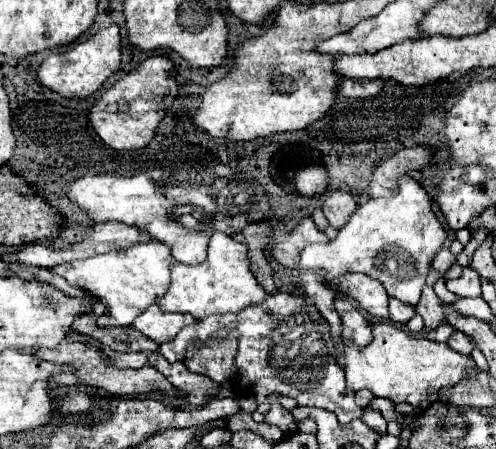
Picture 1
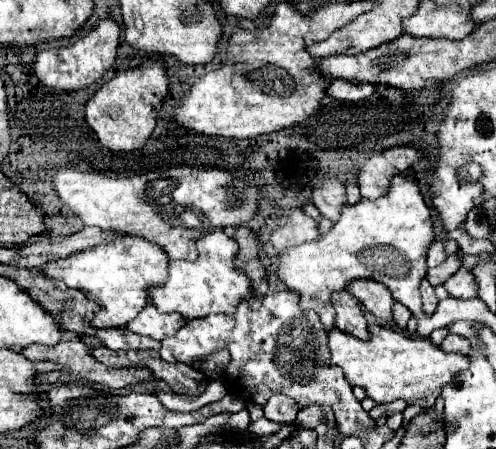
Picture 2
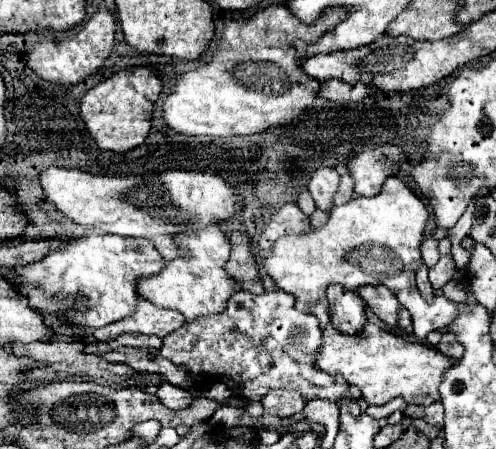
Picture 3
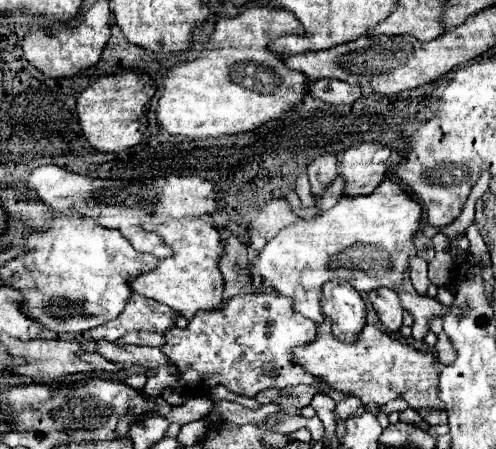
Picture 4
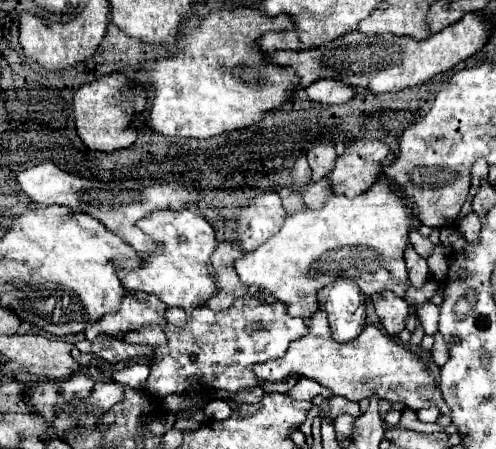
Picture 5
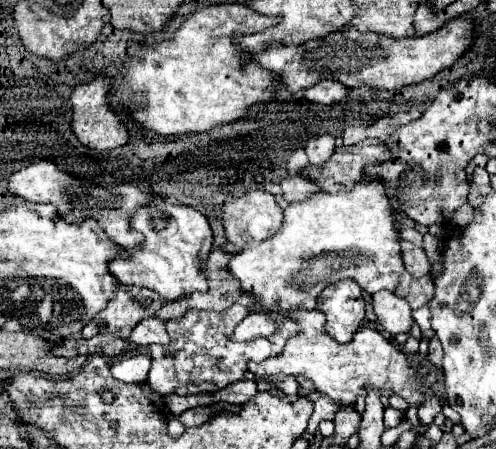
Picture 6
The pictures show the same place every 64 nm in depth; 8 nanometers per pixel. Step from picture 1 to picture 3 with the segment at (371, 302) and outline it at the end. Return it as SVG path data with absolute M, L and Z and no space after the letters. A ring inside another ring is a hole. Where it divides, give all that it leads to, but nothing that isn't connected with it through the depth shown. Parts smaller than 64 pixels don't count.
M368 286L368 288L360 288L358 294L364 298L364 302L370 306L370 310L390 328L398 326L398 310L400 310L400 302L396 300L396 296L384 288L384 286Z

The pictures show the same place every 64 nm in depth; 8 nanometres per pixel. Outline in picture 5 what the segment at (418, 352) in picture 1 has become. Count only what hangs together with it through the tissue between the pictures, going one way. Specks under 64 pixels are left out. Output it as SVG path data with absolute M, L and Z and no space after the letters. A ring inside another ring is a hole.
M322 310L306 318L306 326L308 326L306 336L290 342L290 348L284 358L258 364L258 370L254 370L254 374L260 380L276 382L294 372L316 380L318 384L328 388L334 396L342 396L352 402L370 398L374 394L390 402L402 402L412 410L420 410L420 408L428 408L430 404L436 404L442 414L450 414L450 408L438 396L436 382L432 374L426 370L426 364L416 354L412 354L406 346L400 346L390 336L382 334L376 326L366 326L360 332L360 336L356 336L348 344L338 344L330 336L328 318Z

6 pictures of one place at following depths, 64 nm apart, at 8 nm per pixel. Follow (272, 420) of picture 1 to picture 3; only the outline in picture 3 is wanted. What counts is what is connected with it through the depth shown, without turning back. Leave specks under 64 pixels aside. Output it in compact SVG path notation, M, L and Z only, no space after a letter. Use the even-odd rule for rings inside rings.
M270 390L264 398L262 398L264 408L270 414L278 414L278 416L294 416L298 412L304 410L306 406L306 398L298 392L298 390Z

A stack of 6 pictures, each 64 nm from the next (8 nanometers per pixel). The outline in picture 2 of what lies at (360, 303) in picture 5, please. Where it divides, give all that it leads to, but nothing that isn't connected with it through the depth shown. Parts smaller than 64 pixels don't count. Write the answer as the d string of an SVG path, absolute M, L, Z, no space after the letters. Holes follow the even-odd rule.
M332 292L332 304L336 308L336 328L342 332L348 332L360 340L368 340L368 330L366 330L366 318L362 314L360 302L348 292Z

